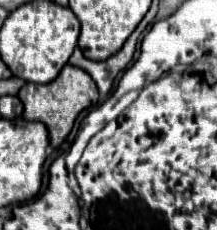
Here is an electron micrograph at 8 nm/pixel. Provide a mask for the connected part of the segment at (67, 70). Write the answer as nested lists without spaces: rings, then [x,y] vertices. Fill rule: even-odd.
[[[65,65],[61,69],[61,73],[57,75],[57,79],[53,83],[47,83],[47,85],[33,85],[33,83],[27,83],[19,95],[17,95],[23,105],[25,105],[25,111],[23,111],[23,117],[25,119],[31,119],[31,121],[41,121],[45,123],[47,131],[49,131],[49,143],[53,147],[59,147],[65,137],[69,135],[69,131],[73,129],[73,123],[77,119],[77,115],[91,107],[91,105],[97,105],[97,99],[99,99],[99,91],[97,91],[97,85],[95,81],[91,79],[91,75],[87,75],[83,69],[79,67],[73,67],[73,65]]]

